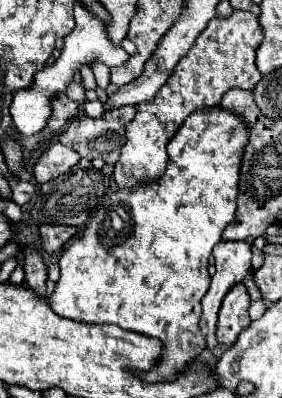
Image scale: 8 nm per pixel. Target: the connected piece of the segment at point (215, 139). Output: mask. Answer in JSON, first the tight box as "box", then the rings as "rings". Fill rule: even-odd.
{"box":[49,106,251,382],"rings":[[[219,106],[193,112],[177,130],[177,170],[165,172],[161,184],[139,182],[131,190],[117,188],[105,206],[101,206],[85,226],[79,240],[63,250],[59,268],[61,278],[55,294],[49,298],[53,312],[63,318],[87,324],[117,324],[119,328],[159,338],[163,342],[163,362],[145,372],[147,382],[173,380],[191,360],[206,348],[197,322],[201,316],[201,298],[209,289],[207,260],[223,230],[235,220],[235,198],[239,196],[239,166],[243,146],[251,130],[239,114],[219,110]]]}

